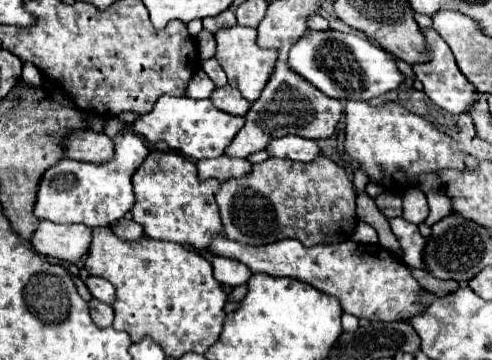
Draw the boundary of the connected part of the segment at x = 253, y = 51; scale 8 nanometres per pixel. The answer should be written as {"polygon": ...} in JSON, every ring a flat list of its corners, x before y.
{"polygon":[[245,26,223,28,215,34,215,40,217,40,215,58,221,64,221,68,225,70,227,78,229,78,229,86,235,86,235,80,237,80,239,92,243,94,245,100,249,100,253,104,273,74,271,70,275,68,275,62,277,62,277,50,259,48,257,46,257,30,245,28]]}

